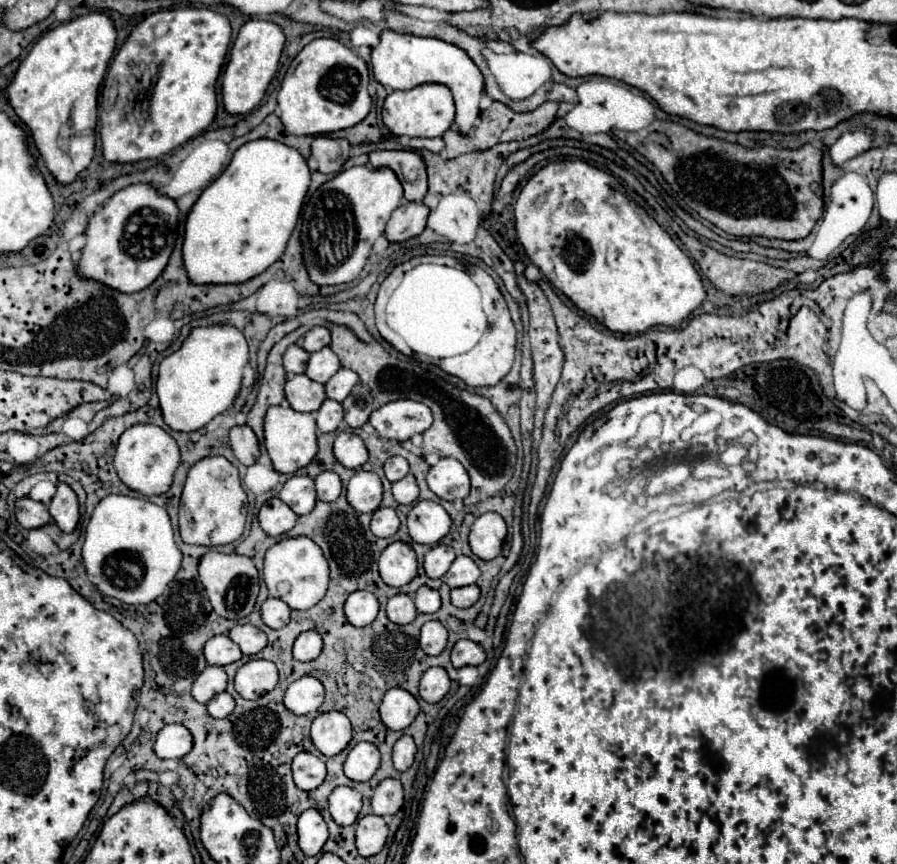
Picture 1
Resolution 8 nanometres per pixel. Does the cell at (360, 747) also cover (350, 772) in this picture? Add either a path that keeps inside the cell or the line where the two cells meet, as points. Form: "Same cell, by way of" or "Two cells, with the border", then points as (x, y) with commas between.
Same cell, by way of (354, 760)

